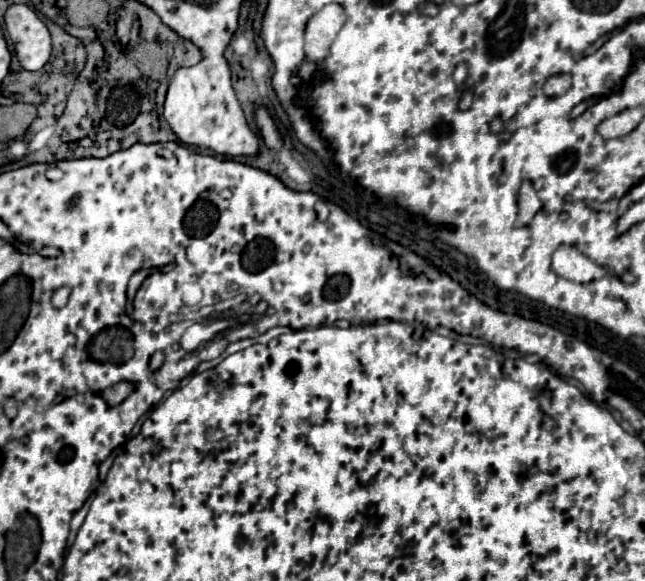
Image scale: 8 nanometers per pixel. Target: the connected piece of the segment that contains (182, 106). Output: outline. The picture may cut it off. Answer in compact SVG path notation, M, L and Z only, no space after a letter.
M202 60L190 68L178 68L166 94L164 118L168 120L174 134L184 144L210 148L216 154L242 156L258 150L258 138L248 128L244 112L238 104L236 92L230 82L228 60Z

